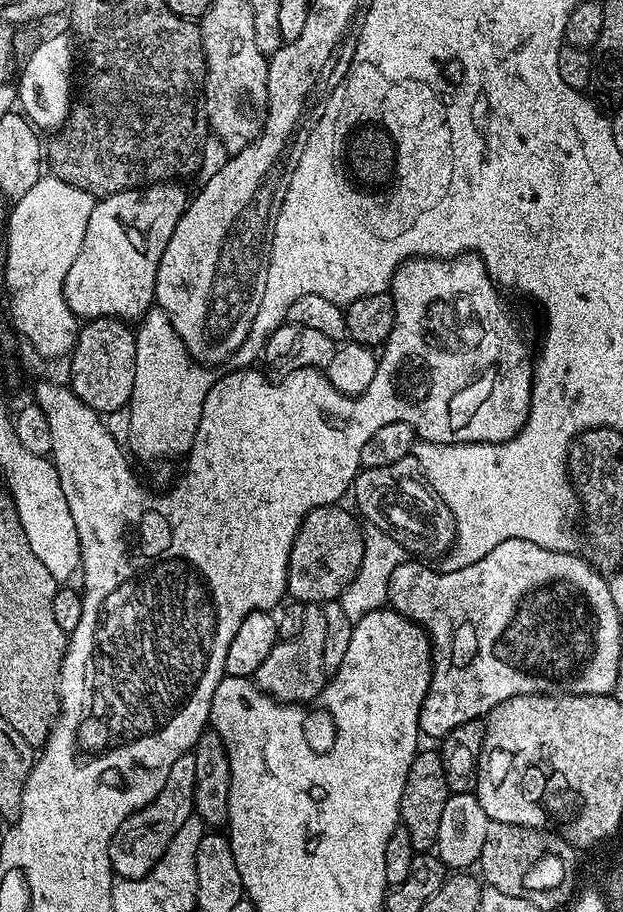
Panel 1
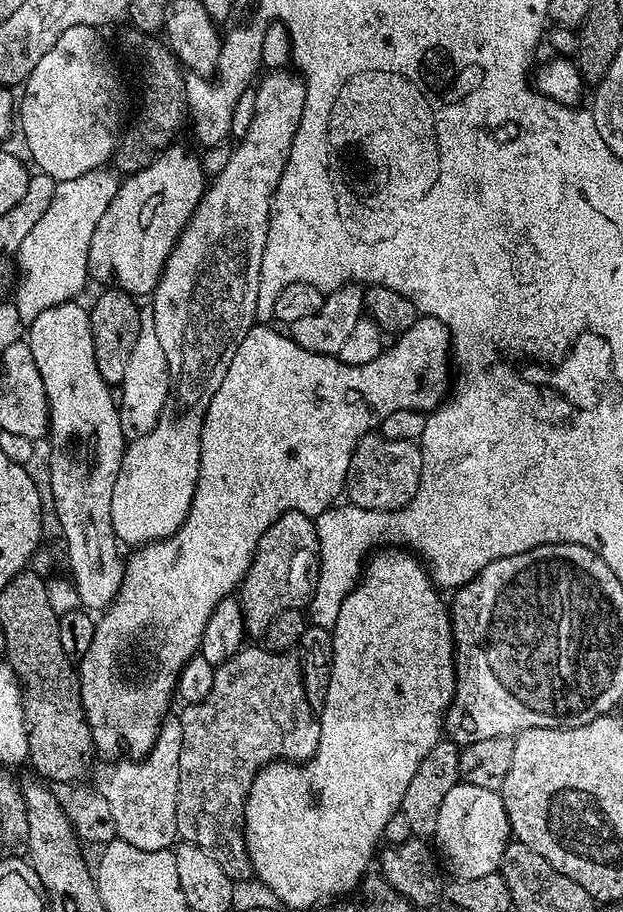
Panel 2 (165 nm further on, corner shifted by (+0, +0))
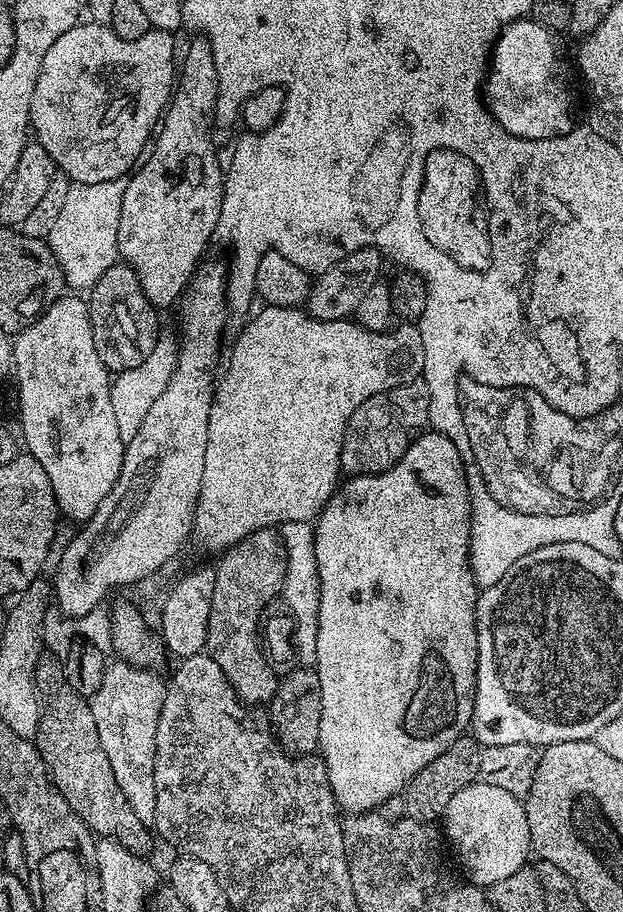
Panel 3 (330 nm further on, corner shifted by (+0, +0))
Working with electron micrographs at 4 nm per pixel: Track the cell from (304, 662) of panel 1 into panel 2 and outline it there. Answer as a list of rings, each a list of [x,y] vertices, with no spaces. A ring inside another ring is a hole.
[[[245,646],[226,662],[215,665],[214,682],[207,698],[189,703],[185,707],[188,709],[182,714],[179,713],[178,716],[182,726],[182,754],[178,754],[177,837],[185,844],[202,846],[202,850],[206,850],[206,854],[210,854],[210,858],[214,858],[214,862],[218,862],[218,866],[222,866],[222,870],[226,870],[226,874],[234,882],[240,882],[240,880],[246,879],[247,876],[251,877],[253,875],[252,863],[248,857],[246,838],[244,837],[244,807],[246,806],[246,798],[250,794],[250,786],[254,782],[254,778],[263,768],[267,768],[273,763],[271,760],[296,760],[295,762],[310,760],[320,745],[320,722],[317,713],[312,709],[310,702],[306,698],[304,670],[301,661],[297,657],[295,660],[295,655],[283,652],[269,652],[267,647],[259,647],[251,648],[251,646]]]

